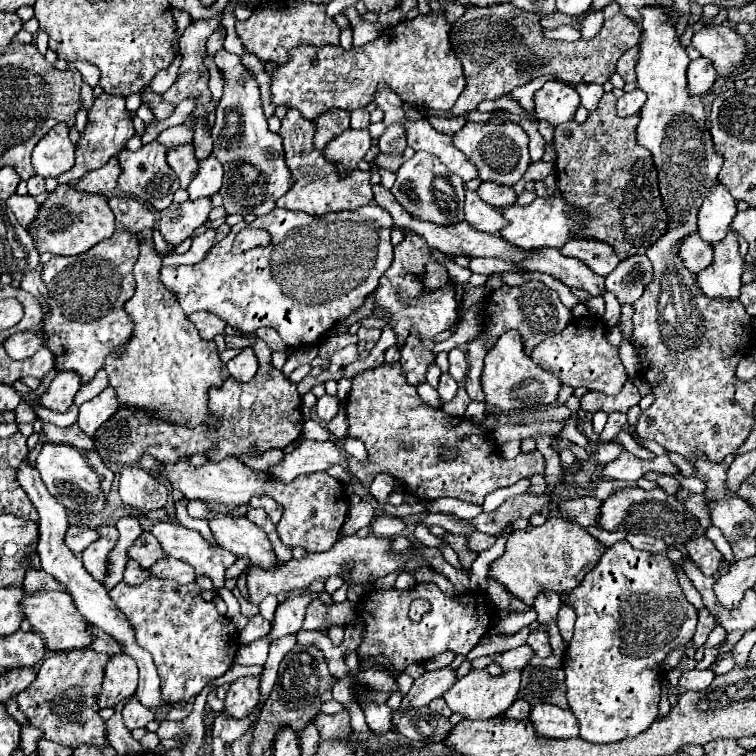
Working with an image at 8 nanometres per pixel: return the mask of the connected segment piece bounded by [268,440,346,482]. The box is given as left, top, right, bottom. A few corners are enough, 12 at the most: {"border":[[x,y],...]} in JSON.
{"border":[[302,440],[268,472],[282,482],[344,464],[342,442]]}

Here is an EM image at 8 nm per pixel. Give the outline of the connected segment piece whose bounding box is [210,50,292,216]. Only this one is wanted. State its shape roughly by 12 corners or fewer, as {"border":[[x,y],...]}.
{"border":[[218,50],[226,78],[212,154],[228,214],[262,216],[292,186],[258,82]]}

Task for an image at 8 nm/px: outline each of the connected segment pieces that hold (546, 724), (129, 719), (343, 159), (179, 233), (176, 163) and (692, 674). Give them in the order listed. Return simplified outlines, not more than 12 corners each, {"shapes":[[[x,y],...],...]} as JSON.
{"shapes":[[[538,704],[530,712],[544,738],[578,736],[572,708]],[[136,698],[122,708],[128,730],[144,728],[154,720],[154,712],[144,708]],[[348,128],[330,140],[322,154],[340,176],[358,168],[372,138]],[[210,198],[170,204],[158,230],[174,248],[208,220]],[[194,146],[168,150],[168,164],[188,188],[198,172]],[[712,670],[682,672],[678,684],[686,690],[706,690]]]}

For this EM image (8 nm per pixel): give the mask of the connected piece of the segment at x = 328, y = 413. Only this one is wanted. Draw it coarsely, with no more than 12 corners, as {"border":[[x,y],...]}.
{"border":[[324,394],[318,398],[316,414],[328,422],[338,412],[338,398]]}

